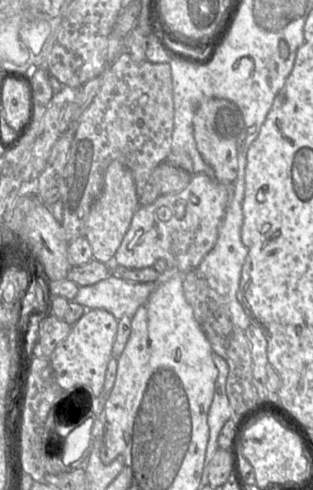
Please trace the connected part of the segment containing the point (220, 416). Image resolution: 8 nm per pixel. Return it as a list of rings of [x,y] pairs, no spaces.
[[[213,352],[213,362],[218,369],[215,382],[215,393],[208,412],[209,440],[205,454],[205,468],[203,473],[208,473],[209,465],[218,447],[218,436],[224,424],[234,416],[234,411],[229,403],[226,393],[226,381],[229,373],[227,361]]]

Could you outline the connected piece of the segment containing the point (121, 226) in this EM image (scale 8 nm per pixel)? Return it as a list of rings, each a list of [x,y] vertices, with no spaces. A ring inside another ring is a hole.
[[[117,160],[110,162],[105,171],[102,193],[91,207],[85,228],[85,237],[91,245],[95,260],[109,266],[112,264],[138,207],[139,200],[131,171]]]

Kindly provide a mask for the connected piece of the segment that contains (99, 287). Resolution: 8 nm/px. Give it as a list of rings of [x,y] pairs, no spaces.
[[[110,274],[106,279],[93,285],[80,287],[74,301],[84,306],[86,309],[106,310],[117,320],[120,320],[125,316],[132,318],[138,308],[147,301],[150,294],[156,289],[157,286],[158,284],[156,282],[128,282],[118,276],[118,274]]]

